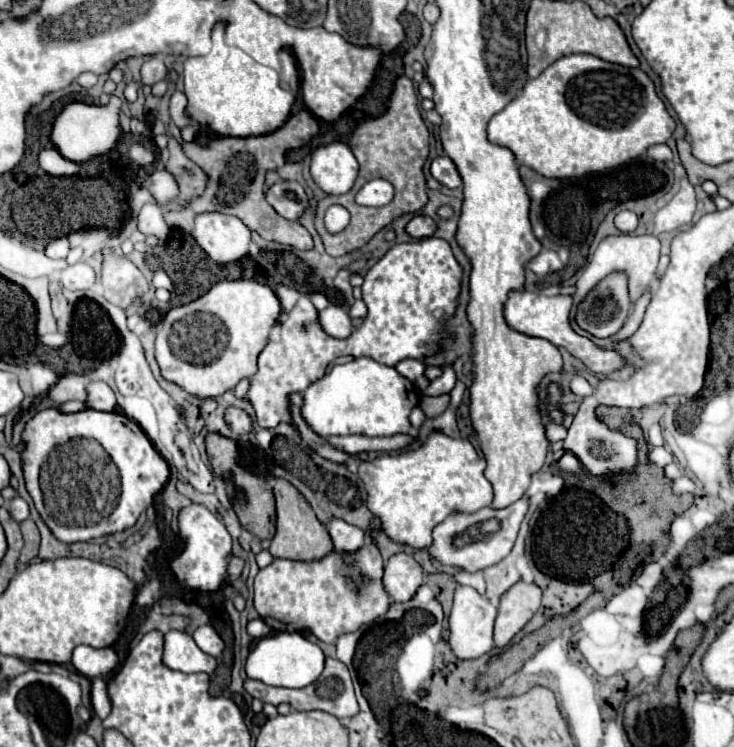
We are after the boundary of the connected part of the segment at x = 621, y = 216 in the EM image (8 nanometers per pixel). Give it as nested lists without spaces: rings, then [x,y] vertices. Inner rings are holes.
[[[619,212],[615,216],[615,226],[621,232],[633,232],[637,228],[637,216],[633,212]]]

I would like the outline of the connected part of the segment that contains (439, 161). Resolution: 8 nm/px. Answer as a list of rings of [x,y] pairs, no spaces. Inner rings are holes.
[[[437,156],[433,162],[431,162],[431,176],[439,182],[439,184],[443,184],[443,186],[447,186],[447,188],[457,188],[457,186],[461,186],[461,178],[459,178],[459,174],[457,174],[457,168],[455,168],[455,164],[453,164],[453,160],[451,158],[447,158],[447,156]]]

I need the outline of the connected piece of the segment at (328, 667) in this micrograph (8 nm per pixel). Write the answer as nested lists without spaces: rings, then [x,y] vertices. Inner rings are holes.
[[[327,658],[325,660],[325,670],[321,672],[321,676],[305,688],[277,688],[277,686],[267,686],[267,684],[263,684],[259,680],[251,680],[251,678],[247,678],[243,686],[253,698],[259,698],[261,702],[265,702],[265,704],[269,702],[273,706],[277,706],[281,702],[289,702],[295,710],[323,710],[323,712],[329,712],[337,718],[355,716],[359,712],[359,704],[357,704],[357,698],[355,698],[355,690],[353,690],[349,670],[337,658]]]

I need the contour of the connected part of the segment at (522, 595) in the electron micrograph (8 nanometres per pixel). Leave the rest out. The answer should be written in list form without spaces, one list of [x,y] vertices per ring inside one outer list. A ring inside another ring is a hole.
[[[523,580],[513,584],[499,604],[499,614],[495,620],[495,646],[507,646],[511,638],[533,618],[539,606],[541,588],[537,584],[527,584]]]

